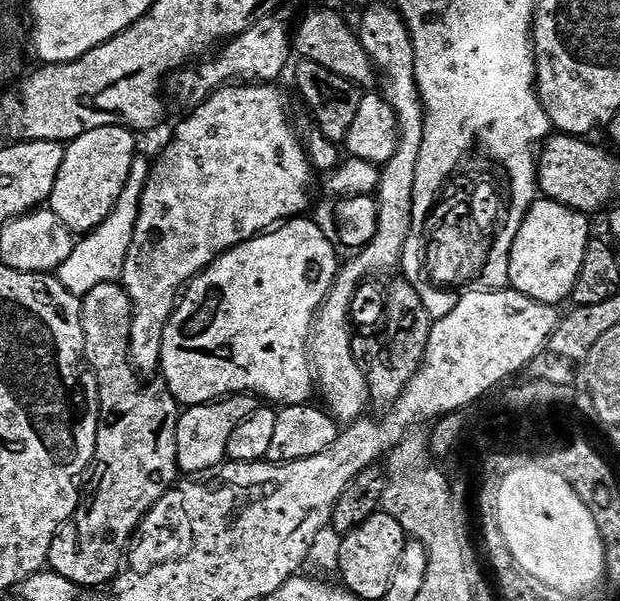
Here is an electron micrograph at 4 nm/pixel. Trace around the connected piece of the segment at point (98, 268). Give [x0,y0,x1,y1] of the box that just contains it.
[57,153,152,296]

